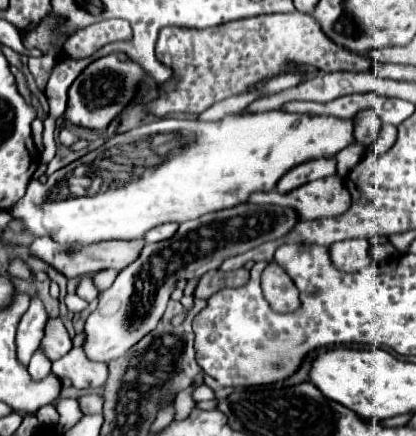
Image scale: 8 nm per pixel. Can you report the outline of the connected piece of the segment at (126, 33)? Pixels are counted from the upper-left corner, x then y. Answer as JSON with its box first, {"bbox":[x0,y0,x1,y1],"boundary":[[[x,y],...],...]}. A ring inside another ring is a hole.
{"bbox":[63,19,133,59],"boundary":[[[109,19],[89,25],[85,29],[79,29],[73,37],[69,37],[63,45],[63,53],[71,59],[83,59],[93,55],[97,49],[113,43],[131,39],[133,31],[131,25],[123,19]]]}

